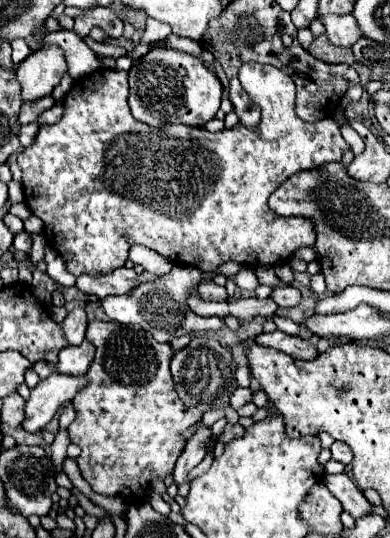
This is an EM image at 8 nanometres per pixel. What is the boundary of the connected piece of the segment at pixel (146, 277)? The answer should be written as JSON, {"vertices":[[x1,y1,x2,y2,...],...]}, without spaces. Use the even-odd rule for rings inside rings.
{"vertices":[[117,268,111,274,99,274,99,276,89,276,89,274,81,274,77,278,77,288,85,294,93,294,99,300,111,296,111,294,125,294,131,292,137,284,143,282,153,282,159,276,151,274,151,272,143,272,137,274,135,270,127,270,127,268]]}

